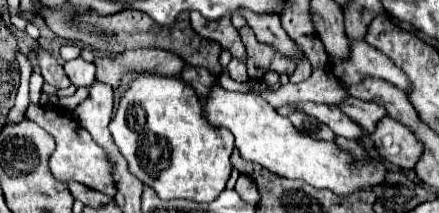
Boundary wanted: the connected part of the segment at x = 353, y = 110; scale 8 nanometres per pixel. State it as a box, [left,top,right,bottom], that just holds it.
[338,98,386,134]

